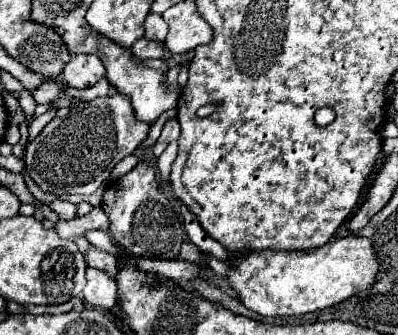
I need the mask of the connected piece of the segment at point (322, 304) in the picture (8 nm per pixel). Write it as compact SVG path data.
M349 235L343 239L331 239L327 245L313 251L293 253L249 253L239 255L229 271L233 289L241 295L247 309L265 317L305 315L333 307L361 291L371 289L377 277L379 257L375 241L369 237Z

